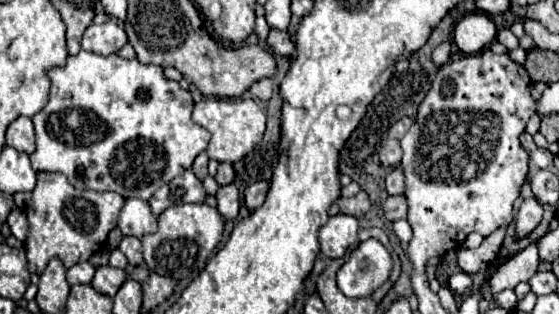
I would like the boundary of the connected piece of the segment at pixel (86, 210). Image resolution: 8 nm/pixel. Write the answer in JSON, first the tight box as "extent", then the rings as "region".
{"extent":[25,172,125,274],"region":[[[37,172],[37,186],[25,210],[29,222],[29,236],[25,240],[29,272],[41,274],[47,262],[55,256],[65,264],[65,268],[71,268],[73,264],[89,260],[95,252],[103,250],[109,232],[117,228],[119,210],[123,204],[125,198],[117,192],[77,190],[63,174]]]}

